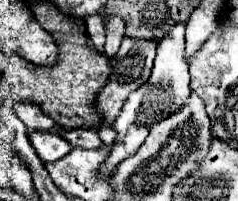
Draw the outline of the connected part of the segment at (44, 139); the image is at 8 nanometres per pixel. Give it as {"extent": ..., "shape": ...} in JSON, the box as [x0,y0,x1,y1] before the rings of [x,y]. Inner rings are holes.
{"extent":[29,130,71,162],"shape":[[[35,130],[35,132],[29,132],[29,140],[43,162],[59,160],[61,156],[71,152],[71,144],[65,138],[61,138],[57,132]]]}

